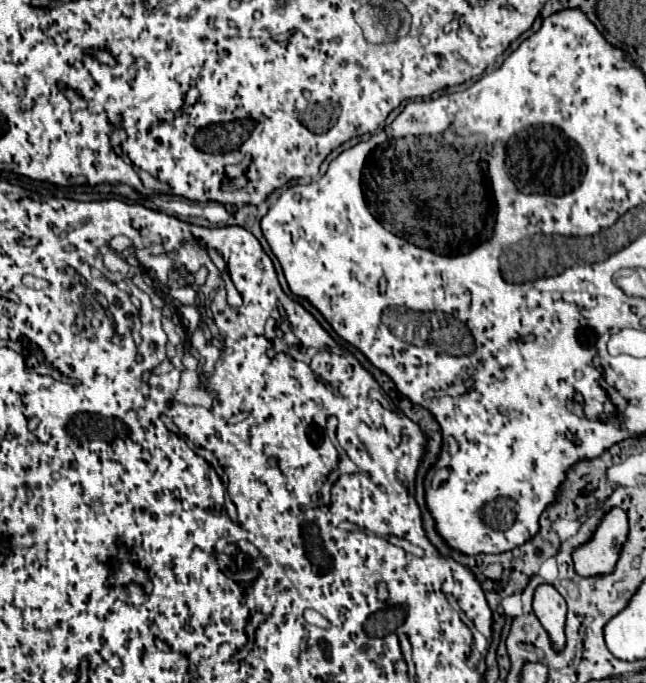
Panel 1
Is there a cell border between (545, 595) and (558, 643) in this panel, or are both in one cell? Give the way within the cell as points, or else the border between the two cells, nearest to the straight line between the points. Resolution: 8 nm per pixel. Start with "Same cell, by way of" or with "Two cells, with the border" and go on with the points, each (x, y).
Same cell, by way of (551, 619)

